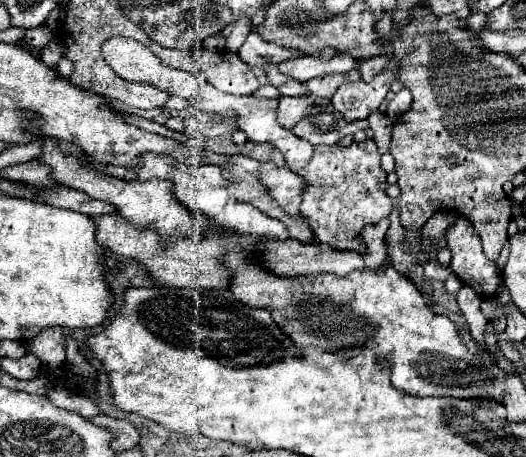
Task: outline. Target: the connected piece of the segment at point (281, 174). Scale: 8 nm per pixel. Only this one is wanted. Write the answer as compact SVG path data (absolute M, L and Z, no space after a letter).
M272 161L260 165L260 181L272 193L272 199L290 216L301 218L299 207L302 202L304 179L292 173L286 165L276 167Z

